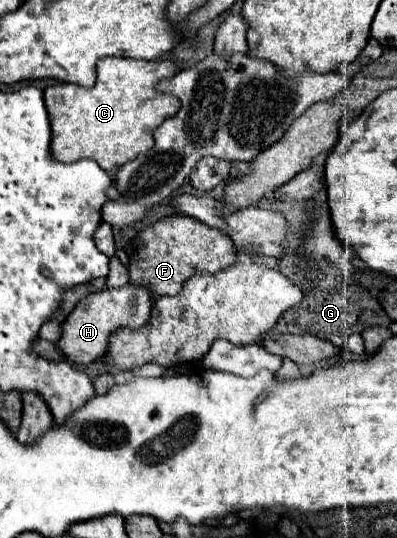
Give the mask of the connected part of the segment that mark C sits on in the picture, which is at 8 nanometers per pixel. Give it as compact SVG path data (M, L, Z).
M105 57L105 59L101 59L101 61L97 63L97 83L95 83L93 87L81 87L81 85L71 85L71 83L57 83L57 85L47 87L47 89L43 91L43 99L45 99L45 107L49 109L47 115L49 115L49 125L51 125L51 155L53 155L57 161L61 161L61 163L73 163L73 161L79 161L79 159L89 157L89 159L95 159L101 169L113 171L115 167L121 167L121 165L133 161L137 155L147 153L147 151L153 147L153 137L151 137L153 129L159 127L167 117L175 115L175 111L179 109L179 101L177 101L175 97L171 97L171 95L157 93L157 91L155 91L155 85L157 85L161 79L165 79L165 77L173 77L179 69L181 69L181 65L175 63L175 61L139 61L139 59Z

